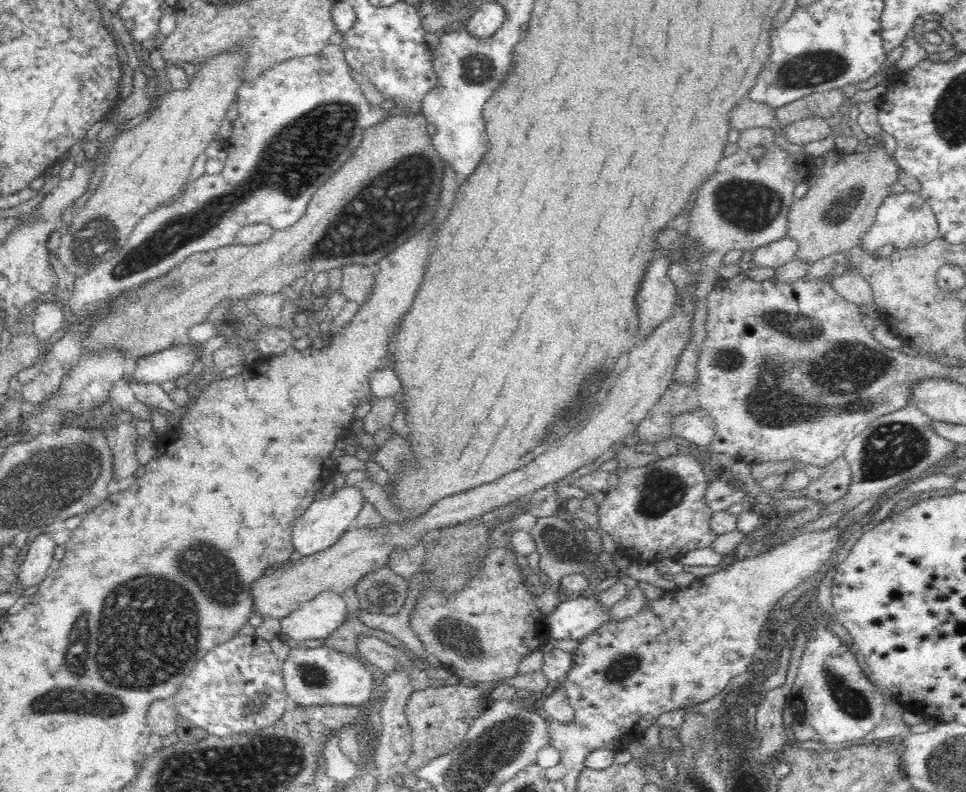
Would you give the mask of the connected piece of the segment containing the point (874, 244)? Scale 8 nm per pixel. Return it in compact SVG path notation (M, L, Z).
M904 191L890 194L878 207L875 221L861 238L860 246L874 254L878 248L892 244L894 248L919 247L939 237L939 224L932 207L918 193Z

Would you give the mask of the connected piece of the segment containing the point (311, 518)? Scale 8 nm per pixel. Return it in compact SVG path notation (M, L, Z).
M350 486L335 489L330 495L324 495L322 499L312 501L306 508L306 512L295 520L291 532L294 550L303 556L310 556L332 546L344 534L344 531L355 525L364 502L360 489Z

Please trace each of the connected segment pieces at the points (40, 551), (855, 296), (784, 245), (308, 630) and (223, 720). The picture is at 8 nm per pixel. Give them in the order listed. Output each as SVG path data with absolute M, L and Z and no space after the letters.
M50 532L38 535L27 547L27 553L22 564L16 571L17 587L22 591L30 586L39 585L44 577L49 574L49 568L53 561L52 555L56 543Z
M851 267L840 276L834 276L831 280L831 287L848 302L857 305L873 304L873 292L870 283L864 280L858 267Z
M786 236L755 249L754 254L751 256L751 261L758 268L770 268L773 271L792 260L797 250L798 243Z
M331 590L320 592L314 600L303 602L296 610L280 619L281 635L300 642L327 638L345 622L347 604Z
M236 635L217 644L199 660L172 697L178 716L200 726L206 734L220 738L256 732L274 726L288 703L281 661L269 641L256 636Z

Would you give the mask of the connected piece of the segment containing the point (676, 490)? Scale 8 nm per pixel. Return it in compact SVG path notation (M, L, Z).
M677 453L669 458L664 458L664 460L659 459L656 460L656 462L652 462L652 464L646 464L646 466L640 466L638 468L630 467L628 470L620 468L620 472L618 472L617 475L617 486L612 487L609 492L605 493L604 500L602 500L600 504L597 504L598 524L601 531L612 536L621 555L629 559L631 562L646 561L648 563L655 563L658 560L662 560L662 558L678 560L681 556L690 552L690 550L710 547L714 540L717 539L718 534L710 528L710 518L712 518L713 510L705 503L706 487L708 486L708 480L711 477L708 473L704 472L702 463L697 461L694 456Z

